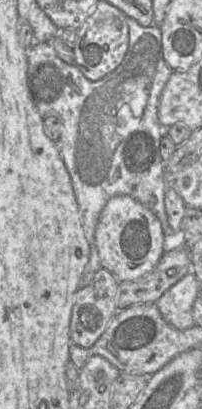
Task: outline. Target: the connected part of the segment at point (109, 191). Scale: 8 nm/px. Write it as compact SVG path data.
M128 16L126 22L129 35L126 54L118 67L103 78L88 80L75 64L62 61L49 43L33 42L27 50L27 85L40 116L56 116L61 122L60 136L55 143L70 174L89 245L94 245L96 225L108 200L114 196L128 195L150 209L159 219L165 235L164 252L167 252L186 245L182 234L175 233L168 223L164 204L168 185L164 176L165 162L159 149L164 135L164 128L157 115L159 99L173 71L163 59L159 27L143 27Z

